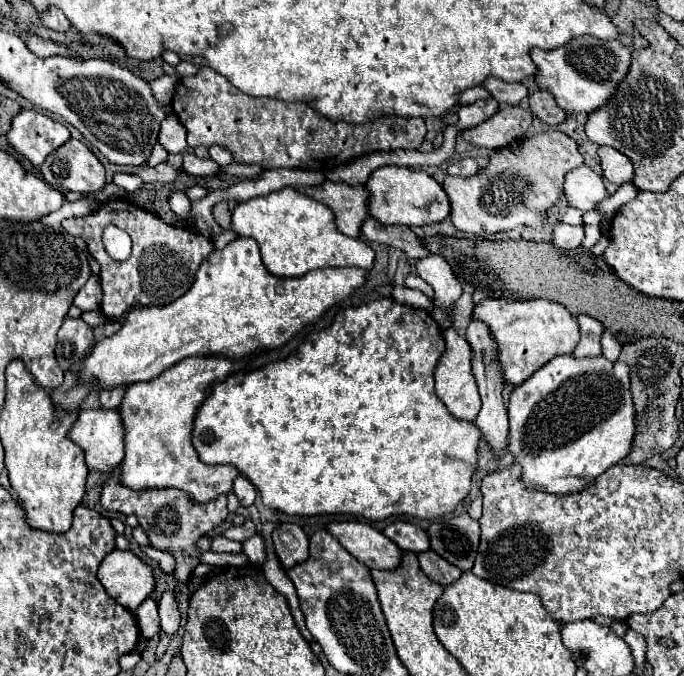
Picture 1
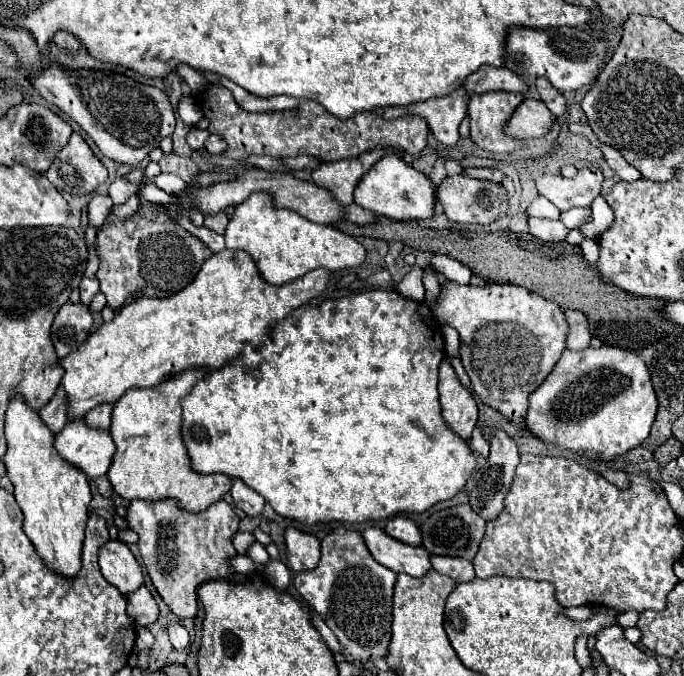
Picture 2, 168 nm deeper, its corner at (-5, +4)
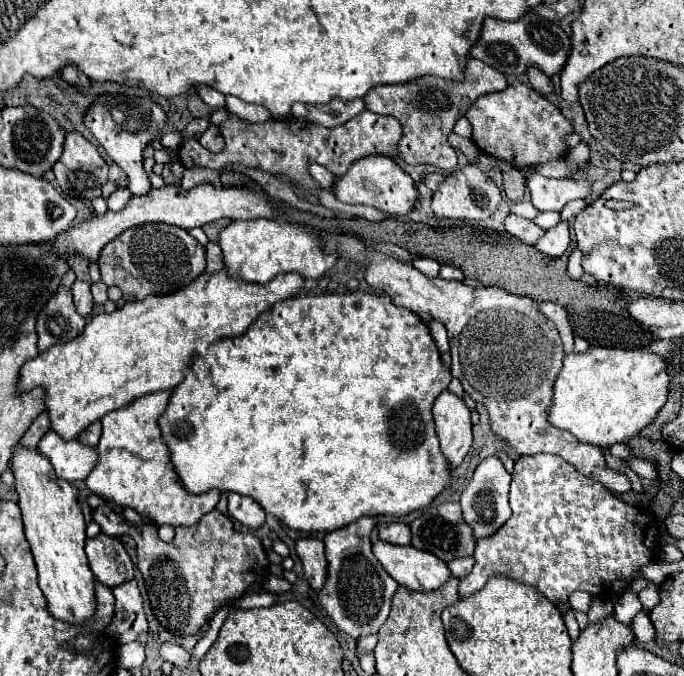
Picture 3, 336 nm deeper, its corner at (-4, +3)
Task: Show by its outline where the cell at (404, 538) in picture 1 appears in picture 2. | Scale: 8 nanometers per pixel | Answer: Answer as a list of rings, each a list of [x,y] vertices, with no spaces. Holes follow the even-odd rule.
[[[409,517],[389,519],[385,525],[385,531],[387,531],[387,535],[391,535],[391,537],[395,537],[407,545],[421,545],[421,539],[423,539],[421,529]]]

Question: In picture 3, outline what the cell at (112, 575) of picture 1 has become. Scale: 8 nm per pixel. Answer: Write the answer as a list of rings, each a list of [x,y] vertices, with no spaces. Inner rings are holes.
[[[106,534],[88,538],[86,556],[88,556],[90,568],[96,576],[96,580],[106,584],[108,588],[134,578],[134,564],[118,538],[112,538]]]

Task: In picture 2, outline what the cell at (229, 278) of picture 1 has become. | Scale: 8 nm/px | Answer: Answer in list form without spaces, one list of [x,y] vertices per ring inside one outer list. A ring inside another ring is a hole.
[[[223,249],[215,255],[211,255],[201,271],[197,273],[195,281],[187,285],[183,291],[179,291],[173,297],[167,299],[147,299],[139,297],[131,303],[127,303],[109,323],[103,323],[77,353],[71,353],[69,357],[63,357],[59,363],[65,369],[61,385],[65,387],[69,395],[69,421],[61,433],[55,435],[55,449],[59,455],[69,461],[75,467],[81,467],[81,471],[87,473],[87,477],[97,479],[107,473],[107,469],[113,463],[115,455],[115,443],[111,439],[109,431],[89,427],[83,419],[83,415],[97,407],[99,403],[115,403],[127,389],[133,387],[155,387],[167,377],[173,377],[185,369],[191,367],[207,367],[207,369],[221,369],[223,365],[235,361],[245,351],[259,349],[269,343],[271,339],[271,327],[283,319],[287,319],[297,307],[307,305],[311,299],[319,297],[331,279],[329,269],[315,269],[307,275],[295,279],[293,283],[285,283],[281,287],[269,285],[265,279],[261,279],[261,273],[257,271],[257,265],[253,257],[245,251],[229,251]]]

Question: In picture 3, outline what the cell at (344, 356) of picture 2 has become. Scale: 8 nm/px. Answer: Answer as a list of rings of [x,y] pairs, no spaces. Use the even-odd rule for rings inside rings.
[[[352,292],[352,294],[320,294],[294,296],[274,304],[262,312],[242,336],[220,338],[206,350],[198,352],[190,372],[172,390],[168,406],[160,416],[160,432],[170,450],[170,464],[178,474],[178,482],[190,492],[200,494],[212,488],[220,492],[236,492],[256,500],[266,514],[276,516],[286,526],[300,532],[332,532],[362,516],[406,516],[428,506],[450,482],[450,466],[440,452],[438,436],[432,424],[432,404],[452,380],[442,356],[430,336],[430,330],[420,318],[400,306],[394,306],[386,294]]]

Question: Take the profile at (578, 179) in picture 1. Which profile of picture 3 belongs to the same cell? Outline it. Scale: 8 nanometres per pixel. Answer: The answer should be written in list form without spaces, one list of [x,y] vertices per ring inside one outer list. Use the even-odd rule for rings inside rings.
[[[532,172],[528,178],[530,202],[538,212],[554,210],[560,212],[562,206],[576,198],[586,198],[590,194],[590,180],[572,180],[572,178],[546,178],[538,172]]]

